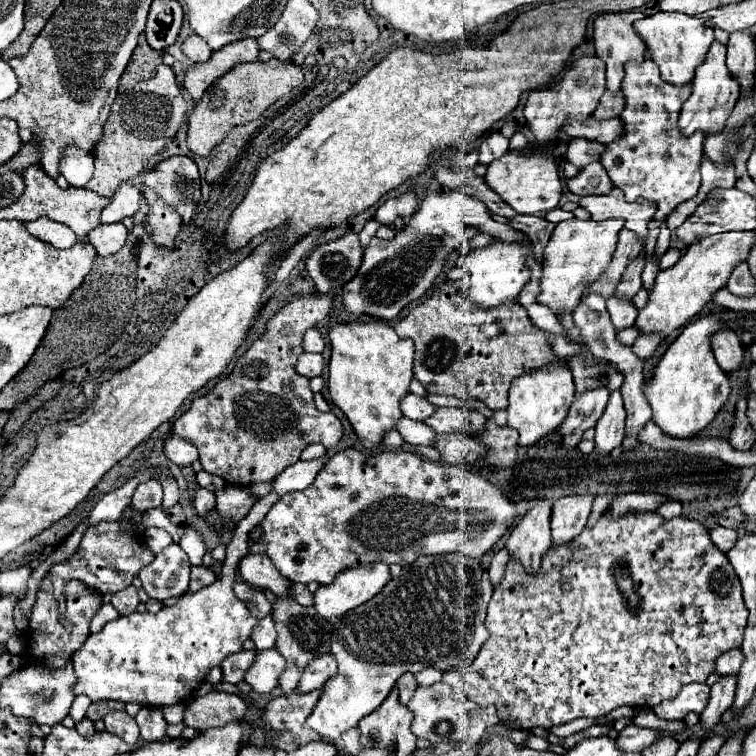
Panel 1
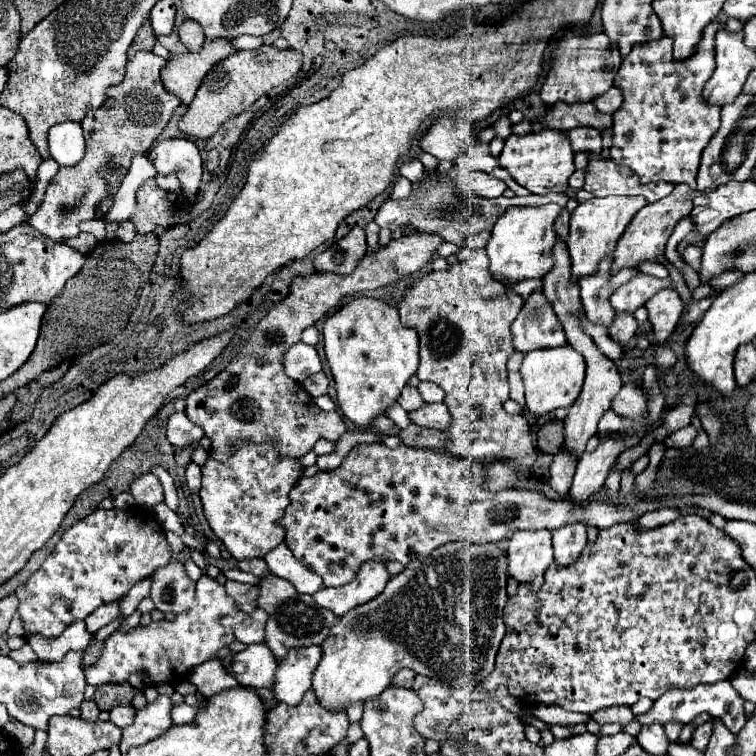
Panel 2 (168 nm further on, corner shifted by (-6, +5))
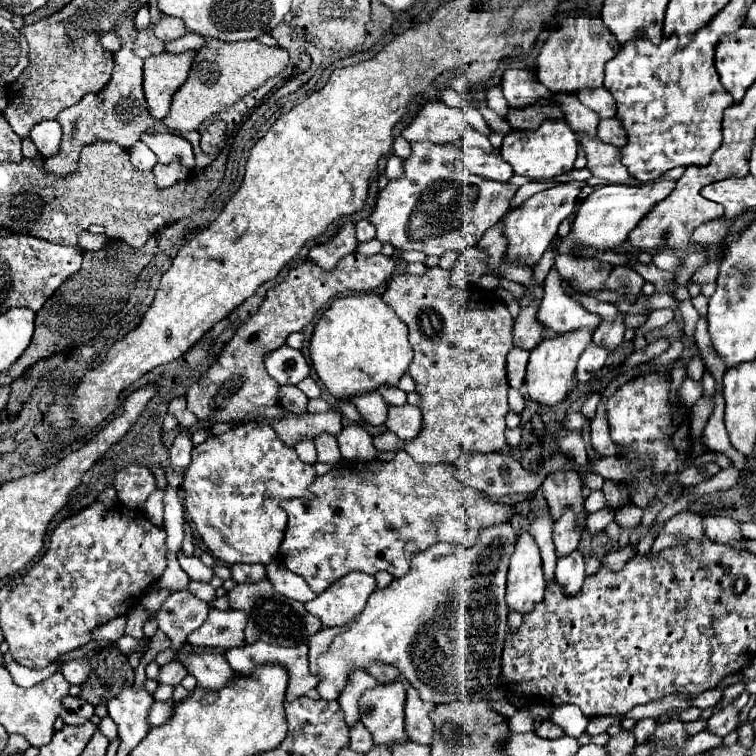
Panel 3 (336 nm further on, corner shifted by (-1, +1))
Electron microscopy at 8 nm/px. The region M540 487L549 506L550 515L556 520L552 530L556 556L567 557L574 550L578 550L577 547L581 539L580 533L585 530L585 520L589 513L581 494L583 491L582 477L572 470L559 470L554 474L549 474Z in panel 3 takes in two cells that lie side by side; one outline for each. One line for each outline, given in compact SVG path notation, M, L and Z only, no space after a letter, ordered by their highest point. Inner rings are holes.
M559 470L549 474L540 487L545 495L551 517L559 520L568 509L573 510L577 519L576 529L582 533L586 527L585 520L589 511L581 494L583 485L580 474L572 470Z
M568 509L563 517L554 522L552 541L555 546L556 556L567 557L574 550L578 550L581 536L576 529L576 517L573 510Z

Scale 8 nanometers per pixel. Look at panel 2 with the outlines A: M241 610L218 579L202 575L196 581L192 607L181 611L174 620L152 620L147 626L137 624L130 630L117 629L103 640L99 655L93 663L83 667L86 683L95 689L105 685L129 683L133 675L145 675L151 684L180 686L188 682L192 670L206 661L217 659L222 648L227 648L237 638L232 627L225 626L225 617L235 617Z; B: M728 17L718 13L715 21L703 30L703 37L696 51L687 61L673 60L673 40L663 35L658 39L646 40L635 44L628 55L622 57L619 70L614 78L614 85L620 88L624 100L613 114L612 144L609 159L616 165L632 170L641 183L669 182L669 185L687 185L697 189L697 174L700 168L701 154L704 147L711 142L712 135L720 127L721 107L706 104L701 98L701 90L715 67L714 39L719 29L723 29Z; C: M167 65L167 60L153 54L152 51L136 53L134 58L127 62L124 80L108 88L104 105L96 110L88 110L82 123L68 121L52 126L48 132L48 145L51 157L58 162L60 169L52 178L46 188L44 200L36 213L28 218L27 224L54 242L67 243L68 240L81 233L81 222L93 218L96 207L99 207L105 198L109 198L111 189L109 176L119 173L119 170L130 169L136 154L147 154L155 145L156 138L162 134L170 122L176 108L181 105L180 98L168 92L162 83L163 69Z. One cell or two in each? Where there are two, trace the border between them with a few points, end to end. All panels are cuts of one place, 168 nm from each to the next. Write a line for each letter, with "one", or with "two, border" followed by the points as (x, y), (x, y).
A: one
B: one
C: two, border (81, 123), (85, 142), (83, 158), (74, 165), (60, 167)

